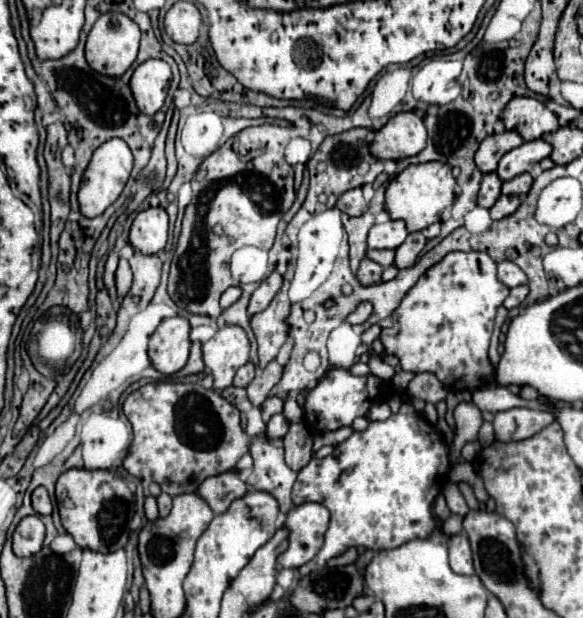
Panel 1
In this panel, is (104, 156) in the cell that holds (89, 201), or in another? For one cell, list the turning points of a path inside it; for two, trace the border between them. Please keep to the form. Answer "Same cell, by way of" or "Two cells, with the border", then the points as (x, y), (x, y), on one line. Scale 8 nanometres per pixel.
Same cell, by way of (96, 179)

